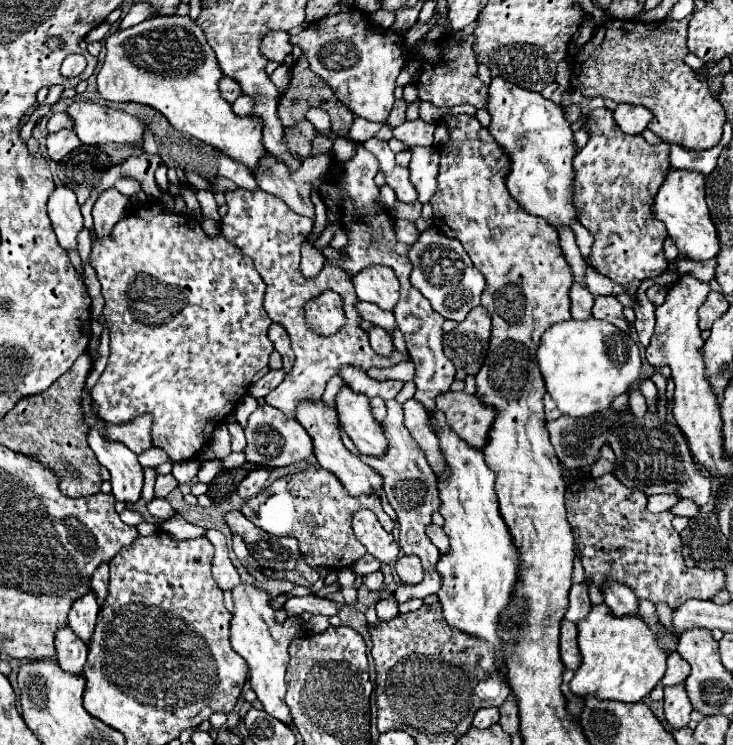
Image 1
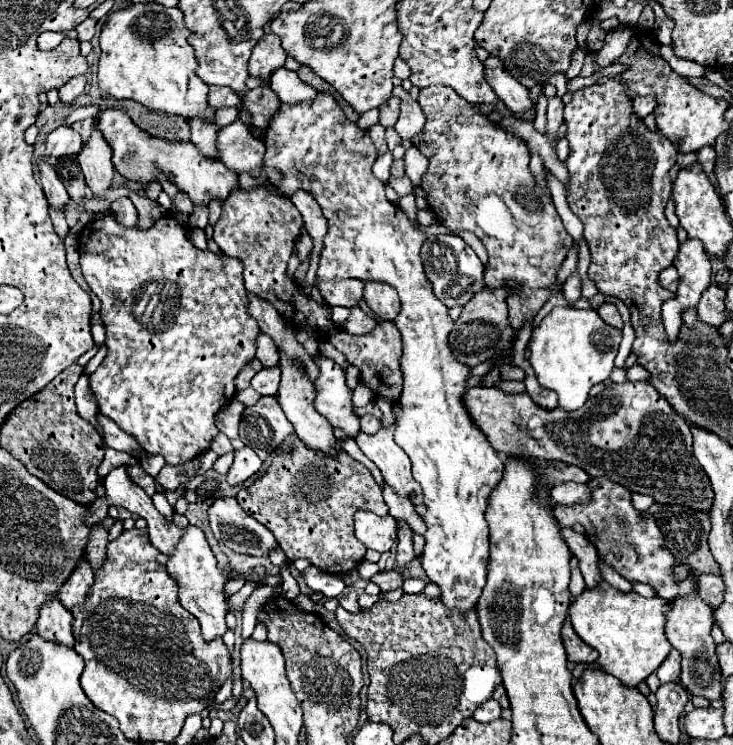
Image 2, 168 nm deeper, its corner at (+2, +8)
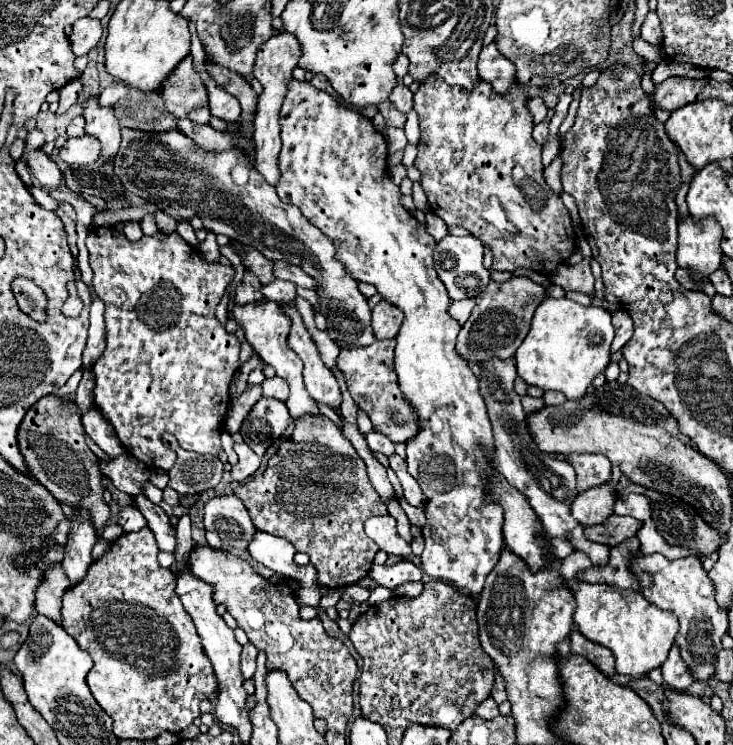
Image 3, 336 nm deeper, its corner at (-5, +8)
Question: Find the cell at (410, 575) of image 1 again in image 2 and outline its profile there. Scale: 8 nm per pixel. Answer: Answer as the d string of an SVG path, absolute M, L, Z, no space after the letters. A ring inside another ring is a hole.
M399 522L399 530L397 532L399 532L399 544L397 544L395 562L397 562L399 568L403 568L403 566L407 566L415 558L415 554L413 554L413 542L411 542L413 532L403 522Z

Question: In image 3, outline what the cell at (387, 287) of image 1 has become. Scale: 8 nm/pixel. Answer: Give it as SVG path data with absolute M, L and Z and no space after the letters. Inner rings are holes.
M380 302L378 306L372 308L372 328L374 328L374 338L376 340L386 340L394 338L398 334L398 328L404 320L402 310L394 308L390 302Z

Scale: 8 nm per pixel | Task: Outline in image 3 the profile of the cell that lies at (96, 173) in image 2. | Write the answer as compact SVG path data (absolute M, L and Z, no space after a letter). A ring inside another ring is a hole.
M88 96L82 106L84 106L82 116L86 120L84 128L86 134L96 136L102 144L102 160L98 160L98 164L110 162L116 156L120 144L120 126L114 116L114 110L102 108L98 104L98 96Z

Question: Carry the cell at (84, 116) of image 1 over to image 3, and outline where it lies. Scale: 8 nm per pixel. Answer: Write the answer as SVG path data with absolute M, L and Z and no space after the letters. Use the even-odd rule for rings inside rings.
M124 128L120 150L114 156L114 172L128 192L156 204L176 222L190 222L194 216L200 216L204 228L212 234L226 234L230 240L252 246L270 260L282 256L284 260L298 264L316 280L316 310L326 318L326 332L330 338L340 348L362 348L374 342L368 300L360 294L358 280L354 280L346 272L346 266L336 260L332 240L310 224L298 208L284 204L274 186L266 184L238 148L206 152L178 130L138 132ZM236 164L246 164L250 170L250 180L244 186L232 182L232 168Z

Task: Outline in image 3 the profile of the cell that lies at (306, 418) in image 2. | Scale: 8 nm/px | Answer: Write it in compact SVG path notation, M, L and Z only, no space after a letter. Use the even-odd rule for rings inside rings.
M262 300L258 302L250 302L244 306L234 304L228 310L228 318L236 320L238 326L244 330L244 338L246 342L252 346L252 350L260 356L260 360L268 366L272 366L276 370L276 376L284 378L290 386L290 398L286 402L288 412L292 418L298 418L302 414L318 414L316 402L308 396L304 384L302 384L302 360L298 360L298 356L294 356L294 352L290 352L290 348L286 348L286 332L290 328L290 320L286 320L284 312L280 312L280 306L272 300Z

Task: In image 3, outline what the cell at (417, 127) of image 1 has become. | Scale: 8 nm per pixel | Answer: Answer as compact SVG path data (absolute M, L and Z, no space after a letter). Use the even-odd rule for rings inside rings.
M398 84L392 92L390 92L390 102L402 110L402 112L410 112L412 106L414 106L414 100L412 100L412 92L404 86L404 84Z

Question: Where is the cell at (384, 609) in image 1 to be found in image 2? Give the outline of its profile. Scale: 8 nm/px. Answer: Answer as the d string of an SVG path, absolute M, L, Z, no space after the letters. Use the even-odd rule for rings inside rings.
M391 570L391 572L379 572L371 580L379 584L381 596L385 596L387 592L391 592L395 588L401 588L401 584L403 584L403 576L399 572L395 572L395 570Z

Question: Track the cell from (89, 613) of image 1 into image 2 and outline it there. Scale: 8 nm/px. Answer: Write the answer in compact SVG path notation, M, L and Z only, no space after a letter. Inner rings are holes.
M83 560L83 564L79 564L79 568L75 568L75 572L71 574L71 580L67 580L67 586L59 590L59 602L67 610L75 606L85 606L91 584L93 584L93 568L87 564L87 560Z

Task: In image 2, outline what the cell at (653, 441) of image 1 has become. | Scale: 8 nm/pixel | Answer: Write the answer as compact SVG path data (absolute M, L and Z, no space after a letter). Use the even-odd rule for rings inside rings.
M623 382L605 388L575 412L545 410L525 392L505 394L485 386L469 388L463 394L463 404L473 424L503 458L523 450L525 458L575 464L593 478L605 476L661 504L711 508L711 484L693 456L689 426L649 382Z

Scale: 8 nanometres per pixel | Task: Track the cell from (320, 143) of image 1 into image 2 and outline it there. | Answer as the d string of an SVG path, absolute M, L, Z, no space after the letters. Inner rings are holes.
M319 92L319 96L313 102L297 106L283 104L283 108L275 114L275 120L271 122L265 140L267 140L265 164L267 164L269 182L285 196L293 196L299 188L309 190L319 202L329 222L329 230L323 240L323 250L319 256L317 278L327 282L335 280L339 282L347 278L377 280L391 284L399 292L401 312L395 318L395 326L399 328L403 340L403 358L401 358L403 392L399 398L403 412L397 416L395 422L397 424L395 442L411 458L413 478L421 484L425 494L427 512L423 514L423 520L427 524L427 536L425 536L427 542L421 556L421 566L429 582L441 588L441 602L447 608L457 610L461 614L471 612L475 610L481 590L487 582L487 568L489 568L489 526L485 520L487 498L495 488L495 484L501 480L505 466L501 456L491 448L491 444L487 444L487 438L475 428L461 402L469 368L465 364L459 364L447 346L447 336L453 328L453 320L449 318L447 308L433 296L423 272L419 248L425 240L425 234L421 234L417 226L413 226L407 220L407 216L385 198L385 184L377 180L371 172L371 166L377 158L371 138L355 122L349 122L345 118L345 114L341 112L339 104L331 98L331 94ZM279 170L285 176L283 180L279 180L277 176Z

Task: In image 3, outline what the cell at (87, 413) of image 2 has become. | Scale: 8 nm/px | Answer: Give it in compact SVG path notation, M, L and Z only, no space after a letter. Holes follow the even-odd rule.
M92 408L88 410L88 414L84 414L82 418L82 426L84 432L114 460L120 454L124 454L122 444L118 444L118 438L114 436L114 428L110 428L110 424L106 424L106 420L102 420L102 416L98 416L98 410Z

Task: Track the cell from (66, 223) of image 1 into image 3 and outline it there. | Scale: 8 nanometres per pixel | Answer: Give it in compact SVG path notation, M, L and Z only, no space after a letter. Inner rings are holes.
M36 128L32 132L28 132L26 136L26 148L22 154L22 160L26 162L26 166L30 168L30 172L40 180L42 186L54 190L60 186L62 182L62 172L58 170L56 162L52 162L44 152L44 134Z

